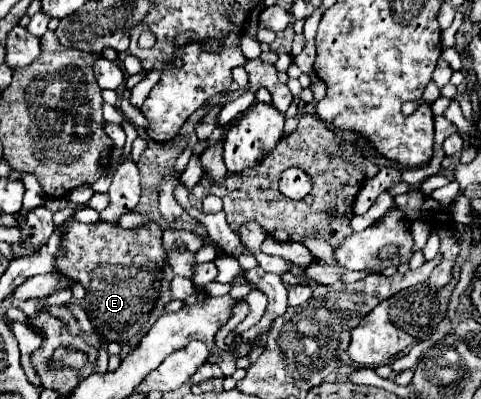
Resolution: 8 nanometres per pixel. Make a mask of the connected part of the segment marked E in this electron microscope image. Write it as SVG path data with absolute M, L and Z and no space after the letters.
M70 221L70 223L62 223L60 225L62 231L62 243L60 247L64 249L64 253L56 253L56 271L66 275L72 281L78 281L84 289L84 301L82 307L88 313L88 319L92 321L92 325L96 327L96 331L102 335L104 341L118 341L120 345L136 345L136 341L140 341L140 337L132 337L142 333L142 329L148 323L150 311L154 307L154 303L160 297L160 281L164 279L164 265L166 265L166 253L162 247L162 227L158 223L152 223L150 227L142 227L142 229L122 229L116 223L106 223L106 221L98 221L98 223L78 223L78 221Z

